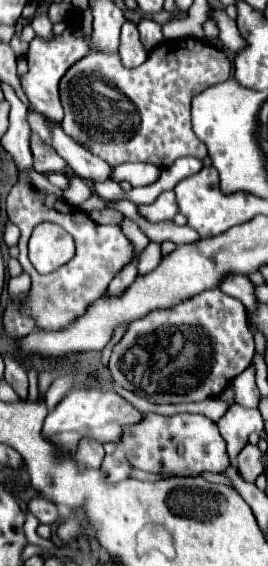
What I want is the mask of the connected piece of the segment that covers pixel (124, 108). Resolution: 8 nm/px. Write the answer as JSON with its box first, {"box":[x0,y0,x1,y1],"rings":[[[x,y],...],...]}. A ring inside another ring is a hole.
{"box":[60,39,232,169],"rings":[[[176,39],[158,43],[140,67],[126,69],[118,55],[104,51],[90,51],[86,57],[76,61],[66,75],[60,79],[60,101],[64,107],[62,129],[76,143],[84,145],[90,153],[102,157],[108,165],[120,165],[130,161],[154,163],[160,169],[172,165],[178,157],[194,155],[206,157],[208,149],[192,131],[190,101],[196,93],[218,85],[230,77],[232,65],[222,49],[216,49],[198,39]]]}

